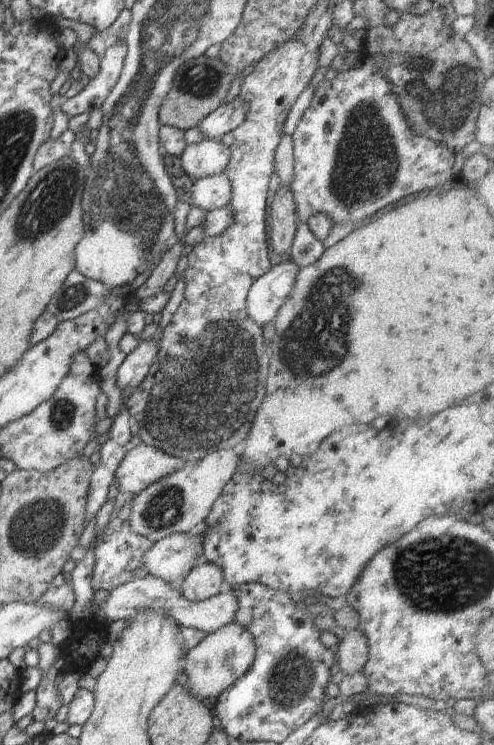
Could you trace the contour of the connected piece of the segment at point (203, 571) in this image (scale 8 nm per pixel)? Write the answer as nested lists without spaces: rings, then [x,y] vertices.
[[[200,560],[181,583],[180,593],[190,602],[205,601],[224,592],[226,582],[222,570],[214,563]]]

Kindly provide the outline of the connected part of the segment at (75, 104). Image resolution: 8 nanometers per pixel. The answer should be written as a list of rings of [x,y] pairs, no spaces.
[[[124,40],[109,42],[105,54],[100,57],[98,74],[90,78],[88,85],[78,94],[62,102],[60,108],[69,118],[90,113],[93,108],[101,106],[120,76],[126,53]]]

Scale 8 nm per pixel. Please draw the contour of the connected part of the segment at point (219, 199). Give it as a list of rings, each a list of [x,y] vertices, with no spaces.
[[[224,173],[197,179],[193,184],[192,205],[207,212],[226,208],[230,204],[232,193],[230,179]]]

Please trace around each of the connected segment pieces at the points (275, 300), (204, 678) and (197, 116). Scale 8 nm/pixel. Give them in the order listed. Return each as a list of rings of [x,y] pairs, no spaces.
[[[286,257],[255,280],[250,287],[247,294],[247,313],[261,328],[276,318],[278,309],[292,290],[297,270],[297,264]]]
[[[232,622],[207,633],[193,649],[188,650],[183,662],[183,673],[187,676],[185,687],[200,702],[211,705],[227,688],[250,670],[255,659],[256,645],[249,630]]]
[[[205,53],[192,60],[186,62],[186,66],[182,66],[182,70],[180,68],[177,70],[173,87],[164,98],[159,110],[161,125],[176,127],[181,131],[186,131],[194,126],[198,127],[206,116],[225,102],[234,78],[230,66],[224,64],[218,57],[207,57]]]

